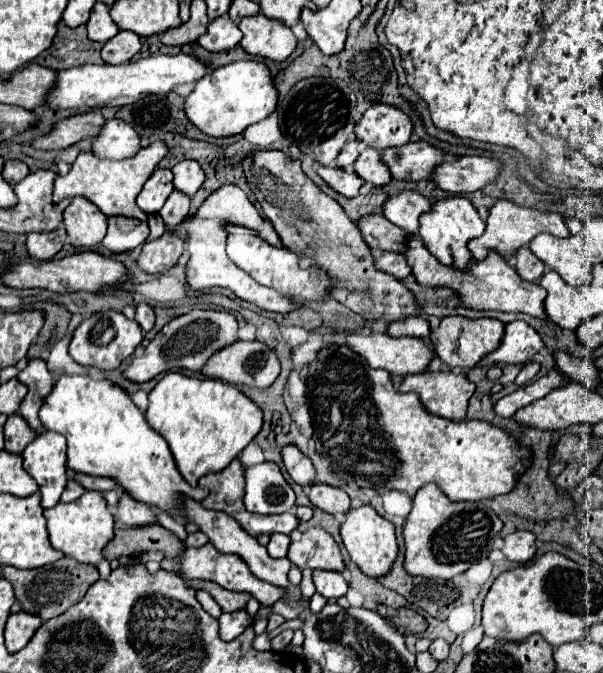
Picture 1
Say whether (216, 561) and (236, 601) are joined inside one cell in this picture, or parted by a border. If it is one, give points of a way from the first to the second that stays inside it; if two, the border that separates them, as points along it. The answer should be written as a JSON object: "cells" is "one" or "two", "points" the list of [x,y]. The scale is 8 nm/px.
{"cells":"two","points":[[192,582],[216,583],[219,584],[219,587],[225,588],[226,590],[231,590],[239,593],[247,592],[251,597]]}

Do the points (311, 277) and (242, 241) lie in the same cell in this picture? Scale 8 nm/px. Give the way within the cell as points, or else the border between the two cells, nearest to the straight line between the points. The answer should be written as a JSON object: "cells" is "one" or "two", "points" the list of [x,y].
{"cells":"one","points":[[310,282],[272,266]]}

